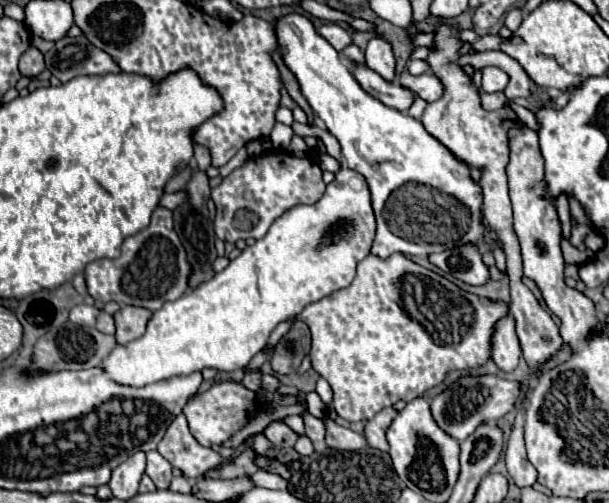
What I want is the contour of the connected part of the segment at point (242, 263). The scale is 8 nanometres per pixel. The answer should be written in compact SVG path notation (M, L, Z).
M344 167L336 173L336 179L326 187L324 197L318 203L290 209L284 217L274 221L264 239L256 241L252 247L246 247L224 271L190 289L178 301L164 303L160 311L152 313L146 333L136 341L116 345L100 363L100 369L118 385L128 387L144 387L170 377L192 375L206 367L226 373L244 369L250 359L264 349L268 335L280 321L298 315L308 303L352 283L358 261L370 253L374 231L376 223L370 207L368 185L364 185L364 177Z

